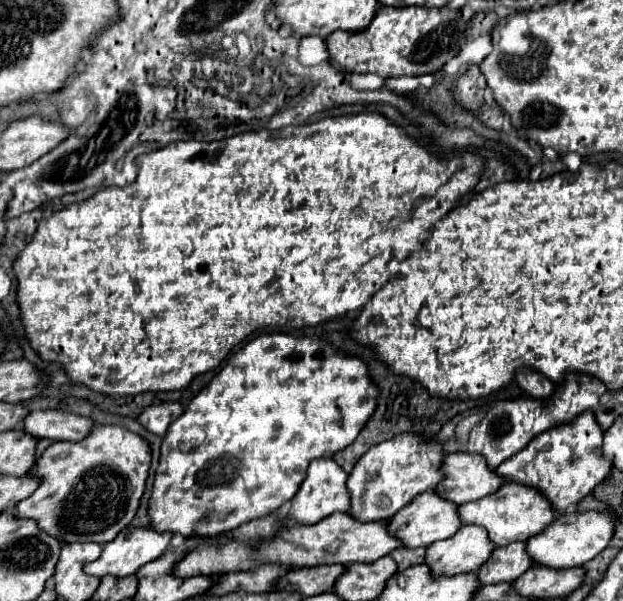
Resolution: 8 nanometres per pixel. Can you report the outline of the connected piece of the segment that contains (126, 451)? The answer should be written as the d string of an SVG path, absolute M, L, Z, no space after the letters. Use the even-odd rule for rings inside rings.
M95 425L91 435L83 441L57 441L37 459L33 473L41 477L39 487L27 499L17 505L17 515L21 519L35 519L43 531L57 537L59 541L93 541L107 543L117 537L135 517L141 497L145 493L145 481L149 477L151 447L137 433L117 427L117 425Z

